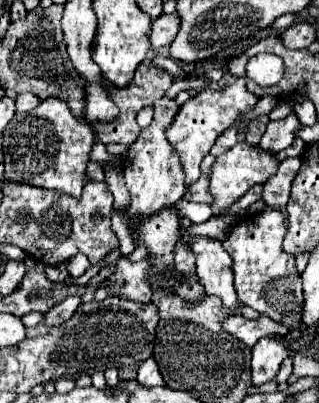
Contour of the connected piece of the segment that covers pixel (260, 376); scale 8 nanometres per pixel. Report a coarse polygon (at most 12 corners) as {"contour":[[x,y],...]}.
{"contour":[[270,337],[252,347],[252,385],[272,381],[286,347]]}

